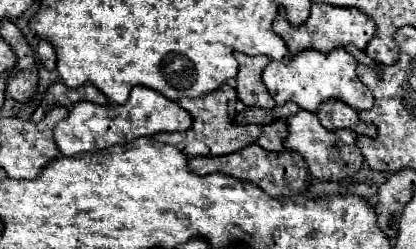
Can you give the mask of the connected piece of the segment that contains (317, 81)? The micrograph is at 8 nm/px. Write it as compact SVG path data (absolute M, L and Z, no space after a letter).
M336 48L334 52L320 54L314 50L302 50L290 58L290 62L272 60L264 72L262 80L276 100L276 104L284 104L288 100L296 102L302 110L316 112L322 100L338 98L352 106L354 110L370 110L374 106L374 96L368 86L364 86L356 76L356 58L348 54L344 48Z

